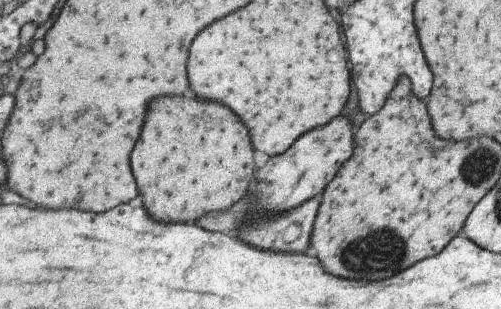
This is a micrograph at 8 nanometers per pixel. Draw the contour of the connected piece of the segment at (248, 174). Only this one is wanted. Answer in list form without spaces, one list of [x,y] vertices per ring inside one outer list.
[[[187,96],[159,98],[149,106],[141,142],[133,150],[133,172],[153,218],[193,222],[203,214],[229,210],[250,192],[255,170],[249,128],[229,106]]]

